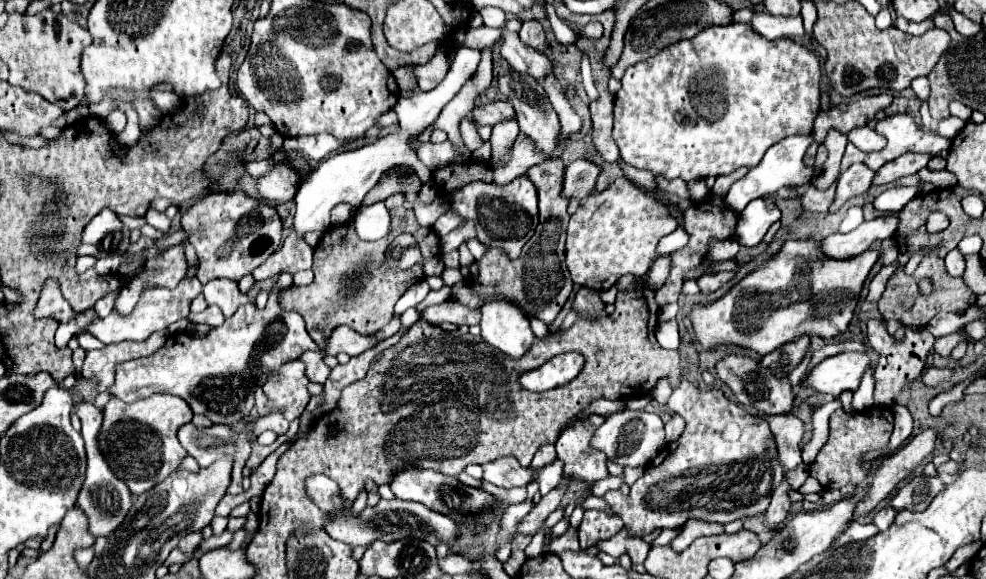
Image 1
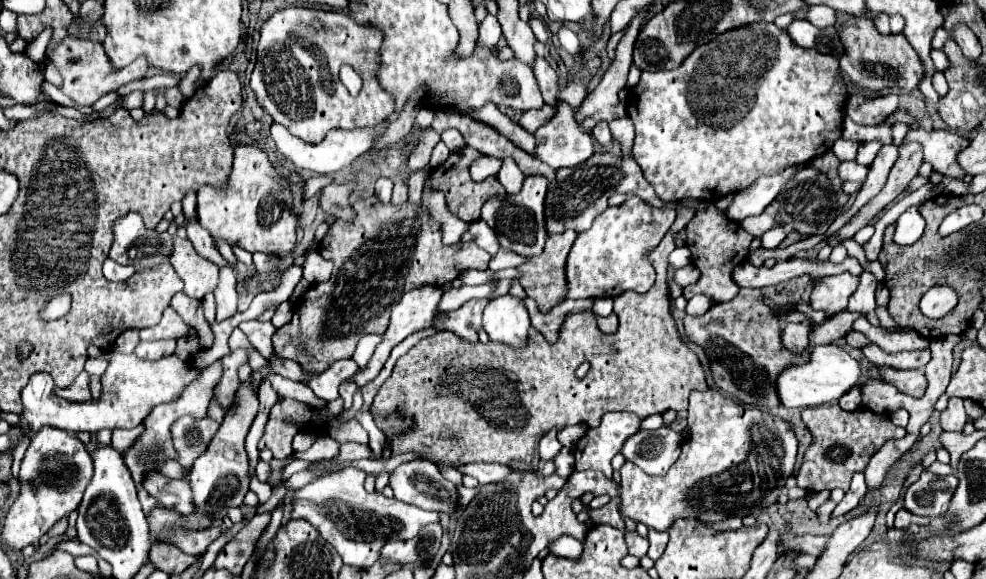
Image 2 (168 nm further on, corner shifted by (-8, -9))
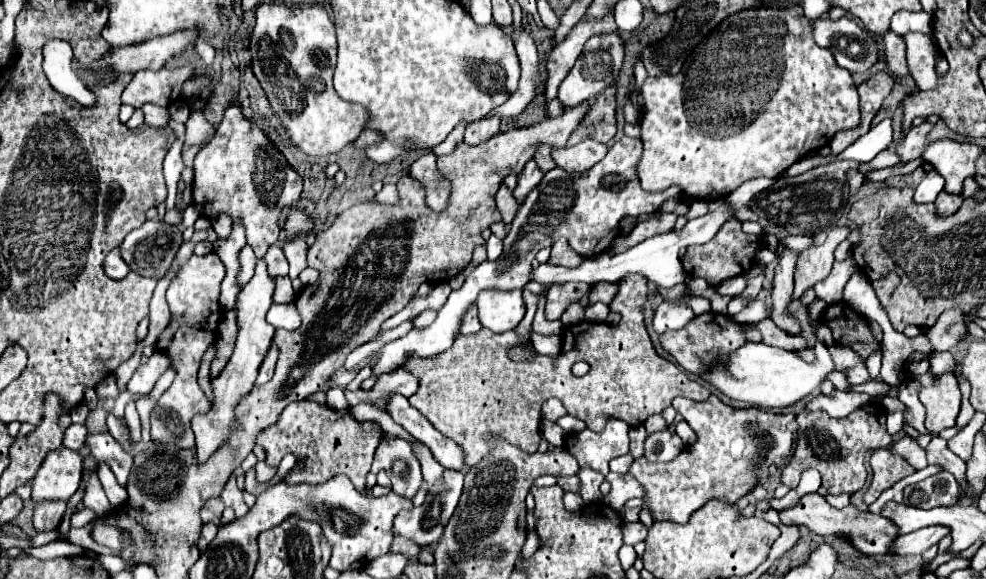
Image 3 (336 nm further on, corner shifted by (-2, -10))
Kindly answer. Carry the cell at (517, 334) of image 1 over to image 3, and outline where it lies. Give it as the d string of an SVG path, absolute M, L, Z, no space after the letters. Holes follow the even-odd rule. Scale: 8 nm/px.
M522 290L482 292L478 296L480 324L492 332L514 330L524 318Z

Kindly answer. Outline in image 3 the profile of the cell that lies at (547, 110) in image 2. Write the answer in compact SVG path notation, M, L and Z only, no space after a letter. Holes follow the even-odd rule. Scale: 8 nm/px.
M602 34L602 36L590 38L584 44L584 50L578 56L576 64L572 66L572 70L568 72L568 76L564 78L564 82L558 88L558 100L562 102L562 108L574 108L588 98L598 96L618 76L622 60L624 60L624 40L620 36Z

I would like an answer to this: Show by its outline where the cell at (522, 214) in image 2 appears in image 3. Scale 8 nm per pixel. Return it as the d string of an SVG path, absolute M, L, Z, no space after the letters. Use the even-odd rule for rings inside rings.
M530 160L528 164L526 164L526 168L518 174L518 184L516 184L516 194L518 194L518 204L522 206L524 204L524 200L526 200L526 196L540 184L540 180L542 180L542 172L538 170L538 166Z

